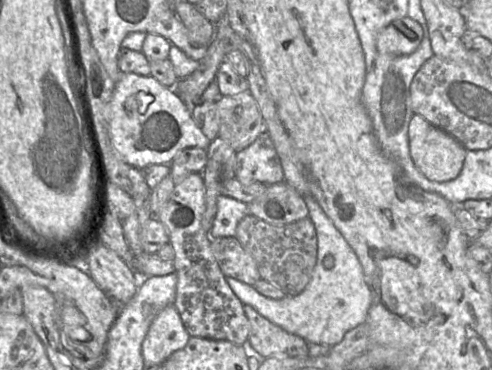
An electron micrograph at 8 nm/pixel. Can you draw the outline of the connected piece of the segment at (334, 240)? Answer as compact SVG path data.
M310 195L303 196L308 208L308 218L313 222L317 235L317 261L306 288L296 296L271 299L260 294L255 287L226 276L226 281L244 305L252 306L263 317L295 334L308 343L335 346L351 329L366 322L372 302L372 293L365 281L361 263L323 212L317 201Z

